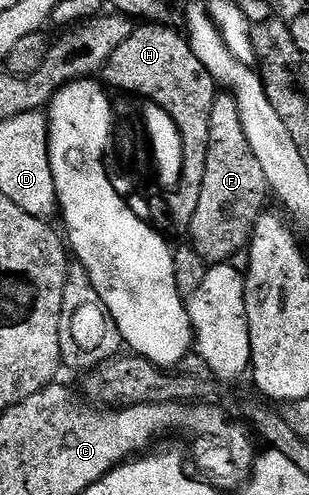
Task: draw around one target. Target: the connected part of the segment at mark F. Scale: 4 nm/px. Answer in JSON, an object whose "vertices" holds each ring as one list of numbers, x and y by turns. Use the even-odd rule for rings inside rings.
{"vertices":[[222,92,215,97,210,117,208,132,208,160,204,168,204,184,200,188,200,204,196,204,196,216,192,216,192,224,188,227,189,241,199,256,208,264,222,264,233,254,247,249,250,237,254,234,256,220,267,209,266,194,271,193,264,176,264,168,256,156,252,156,252,148,248,148,248,136,244,136,244,124,240,124,240,108,236,108,236,100,229,92]]}

